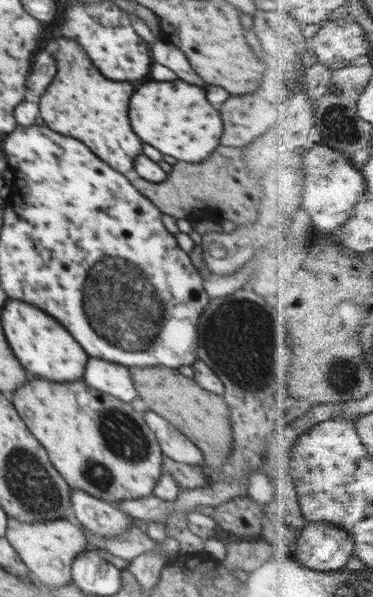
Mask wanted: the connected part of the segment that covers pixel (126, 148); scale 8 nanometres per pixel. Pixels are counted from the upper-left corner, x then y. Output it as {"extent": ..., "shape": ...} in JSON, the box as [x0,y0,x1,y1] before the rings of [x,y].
{"extent":[40,39,142,174],"shape":[[[58,39],[58,51],[54,53],[54,59],[58,63],[58,75],[40,99],[40,117],[56,133],[68,135],[87,145],[112,169],[118,169],[122,174],[134,170],[134,159],[142,153],[142,141],[132,133],[128,121],[132,85],[102,77],[86,57],[84,49],[72,39]]]}

